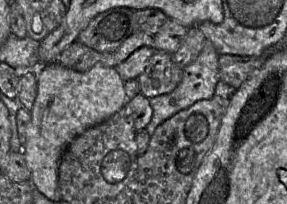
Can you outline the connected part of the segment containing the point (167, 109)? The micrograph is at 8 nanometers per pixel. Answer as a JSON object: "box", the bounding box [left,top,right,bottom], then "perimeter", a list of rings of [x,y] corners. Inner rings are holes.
{"box":[146,39,220,136],"perimeter":[[[207,39],[198,57],[183,69],[183,78],[178,87],[168,94],[149,98],[153,114],[146,130],[150,136],[161,123],[177,112],[189,108],[197,101],[211,99],[215,95],[216,84],[220,80],[218,57],[213,43]]]}

